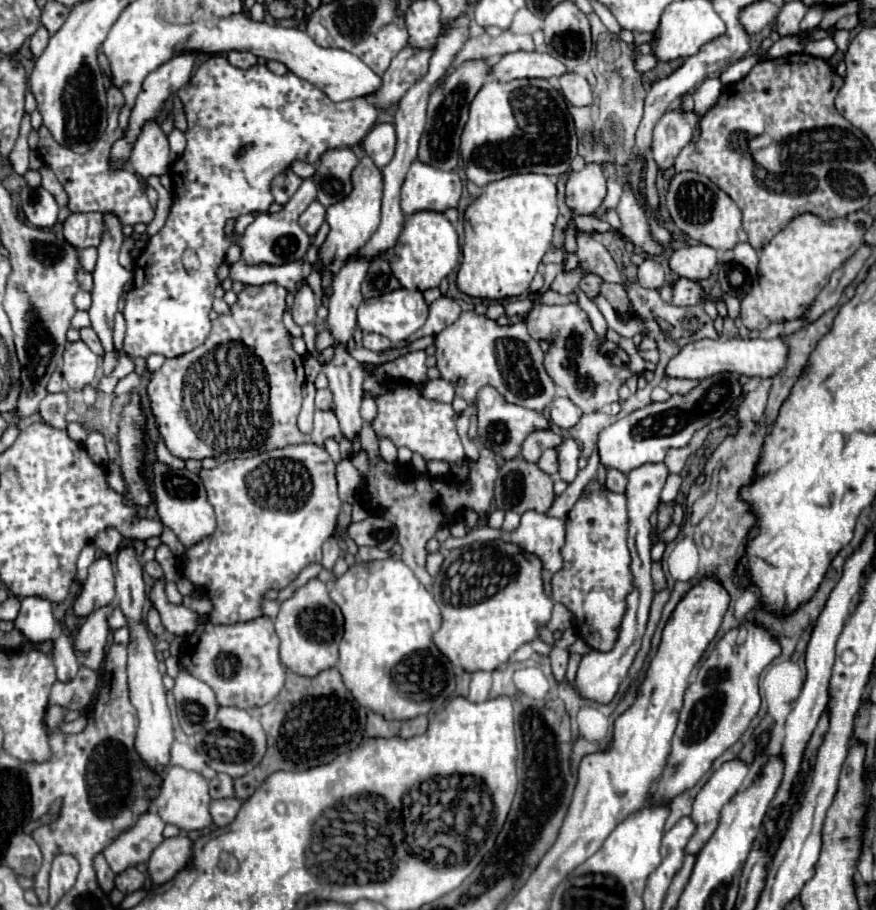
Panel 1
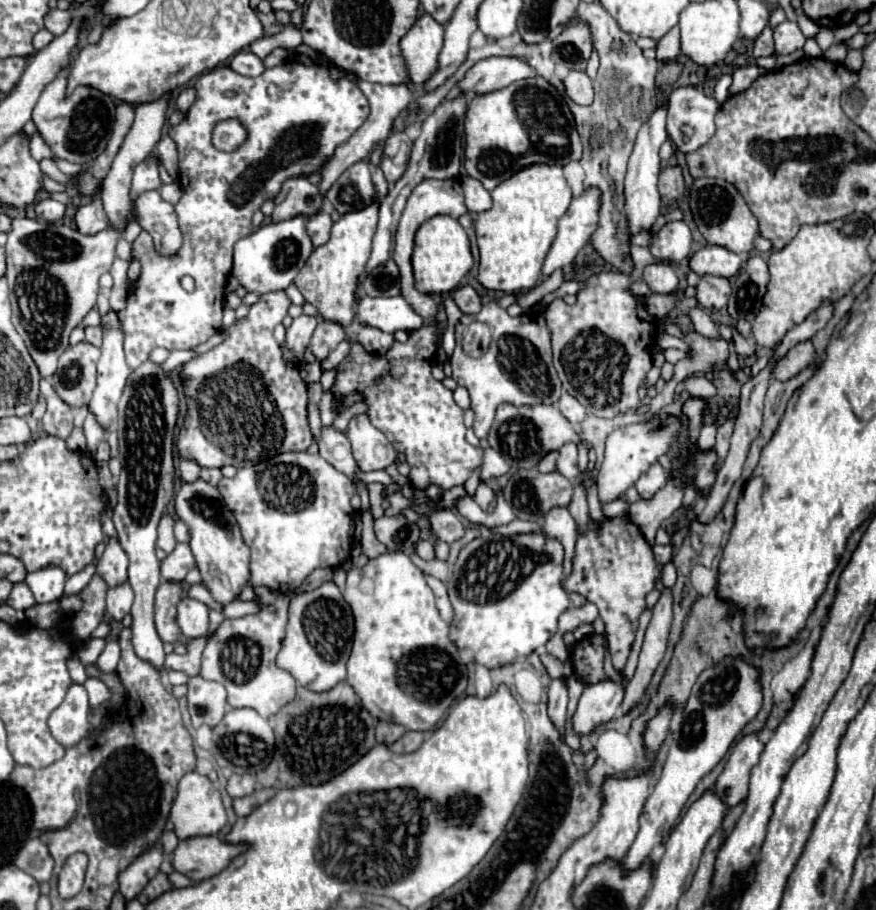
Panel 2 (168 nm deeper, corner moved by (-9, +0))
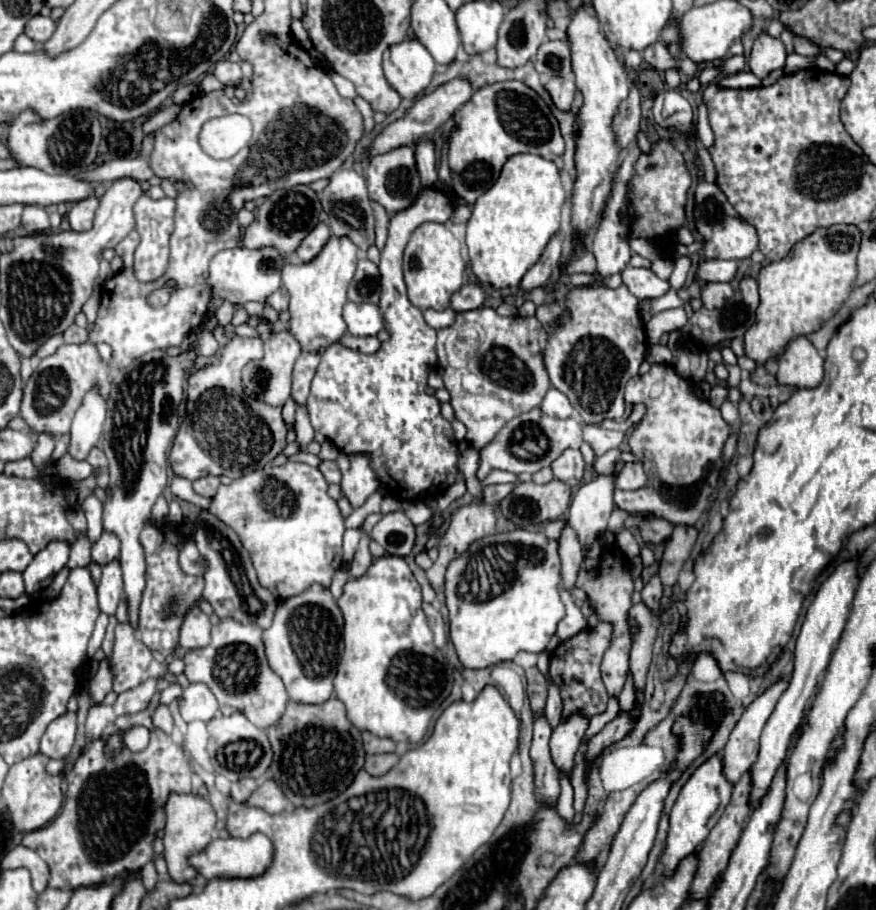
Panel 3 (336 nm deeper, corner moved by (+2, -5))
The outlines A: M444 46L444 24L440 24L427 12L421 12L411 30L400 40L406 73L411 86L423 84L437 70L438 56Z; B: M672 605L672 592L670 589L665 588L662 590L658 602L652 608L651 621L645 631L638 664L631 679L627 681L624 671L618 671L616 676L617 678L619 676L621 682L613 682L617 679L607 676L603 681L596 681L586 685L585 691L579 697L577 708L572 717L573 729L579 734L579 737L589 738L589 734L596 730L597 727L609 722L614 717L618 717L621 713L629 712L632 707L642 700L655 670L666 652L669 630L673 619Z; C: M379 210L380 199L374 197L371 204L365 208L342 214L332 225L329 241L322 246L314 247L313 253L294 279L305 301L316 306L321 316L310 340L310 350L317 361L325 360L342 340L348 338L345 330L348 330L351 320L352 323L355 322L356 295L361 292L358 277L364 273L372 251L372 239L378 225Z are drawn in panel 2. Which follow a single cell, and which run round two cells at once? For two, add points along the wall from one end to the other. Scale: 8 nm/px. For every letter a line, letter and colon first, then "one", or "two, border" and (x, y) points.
A: one
B: two, border (628, 681), (624, 687), (624, 695), (620, 703), (621, 712)
C: two, border (321, 318), (332, 319), (347, 326)

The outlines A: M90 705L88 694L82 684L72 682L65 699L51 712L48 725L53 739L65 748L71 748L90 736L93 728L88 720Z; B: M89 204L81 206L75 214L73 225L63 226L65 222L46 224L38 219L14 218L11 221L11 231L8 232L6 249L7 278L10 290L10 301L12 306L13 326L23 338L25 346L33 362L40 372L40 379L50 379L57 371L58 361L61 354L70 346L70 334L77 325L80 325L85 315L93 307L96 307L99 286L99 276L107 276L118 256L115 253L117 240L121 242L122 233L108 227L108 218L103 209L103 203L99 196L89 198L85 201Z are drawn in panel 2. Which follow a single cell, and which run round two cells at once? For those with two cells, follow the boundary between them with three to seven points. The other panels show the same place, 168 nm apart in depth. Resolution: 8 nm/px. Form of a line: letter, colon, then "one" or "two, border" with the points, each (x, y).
A: one
B: two, border (72, 225), (84, 234), (95, 234), (107, 226)

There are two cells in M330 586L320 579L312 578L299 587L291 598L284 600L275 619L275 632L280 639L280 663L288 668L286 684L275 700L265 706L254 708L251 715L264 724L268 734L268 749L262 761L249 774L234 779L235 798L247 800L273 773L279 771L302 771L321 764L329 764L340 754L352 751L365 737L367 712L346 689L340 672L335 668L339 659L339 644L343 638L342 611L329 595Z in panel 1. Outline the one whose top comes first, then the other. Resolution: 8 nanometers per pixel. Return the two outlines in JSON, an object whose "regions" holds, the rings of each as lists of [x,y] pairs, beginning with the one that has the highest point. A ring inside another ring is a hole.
{"regions":[[[[317,577],[308,580],[291,598],[281,603],[276,616],[275,632],[280,639],[280,663],[298,676],[318,676],[338,663],[344,620],[339,606],[330,599],[329,589],[330,586]]],[[[337,668],[325,669],[314,677],[298,676],[288,670],[286,684],[279,696],[269,704],[251,710],[251,715],[264,724],[268,749],[249,774],[234,779],[235,798],[247,800],[273,773],[329,764],[343,752],[352,751],[366,736],[367,712],[346,689]]]]}

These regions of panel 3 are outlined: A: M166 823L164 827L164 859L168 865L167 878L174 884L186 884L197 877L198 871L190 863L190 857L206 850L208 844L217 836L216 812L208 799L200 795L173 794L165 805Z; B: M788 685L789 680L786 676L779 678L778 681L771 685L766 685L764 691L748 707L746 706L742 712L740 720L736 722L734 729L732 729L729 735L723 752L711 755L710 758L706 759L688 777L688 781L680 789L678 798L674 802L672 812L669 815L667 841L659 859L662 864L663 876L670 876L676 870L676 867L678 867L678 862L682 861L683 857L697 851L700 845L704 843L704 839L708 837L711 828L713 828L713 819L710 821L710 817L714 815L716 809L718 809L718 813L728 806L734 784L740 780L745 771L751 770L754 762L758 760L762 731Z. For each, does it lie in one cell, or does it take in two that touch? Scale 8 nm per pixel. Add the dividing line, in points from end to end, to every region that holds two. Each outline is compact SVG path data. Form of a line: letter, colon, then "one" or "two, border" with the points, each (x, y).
A: one
B: two, border (720, 753), (723, 772), (733, 784)

